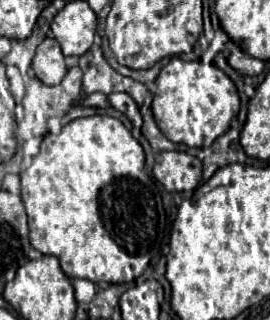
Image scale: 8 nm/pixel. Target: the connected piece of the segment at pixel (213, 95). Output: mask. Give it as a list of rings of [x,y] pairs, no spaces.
[[[173,58],[167,66],[161,68],[157,80],[157,92],[153,96],[153,116],[159,130],[171,140],[185,146],[207,148],[227,132],[231,118],[237,116],[240,109],[240,98],[235,84],[227,74],[215,64],[203,64],[199,60],[187,62]]]

